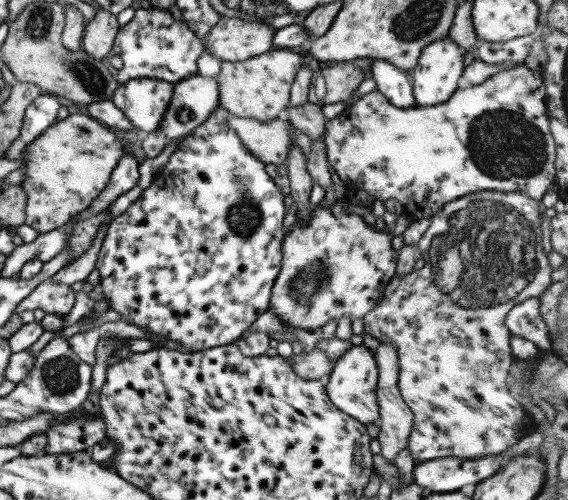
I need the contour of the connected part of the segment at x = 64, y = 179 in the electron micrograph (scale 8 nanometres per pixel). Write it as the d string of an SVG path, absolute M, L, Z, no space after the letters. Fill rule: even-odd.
M82 111L78 114L68 115L64 120L53 122L37 138L23 146L21 156L25 157L21 168L27 177L20 183L26 193L24 208L24 224L36 230L38 234L59 228L77 212L85 209L101 190L108 185L111 171L117 166L117 160L123 156L121 141L115 137L113 130L103 126Z

